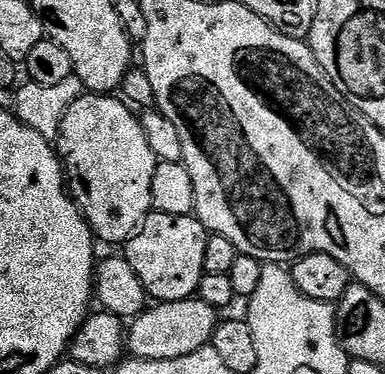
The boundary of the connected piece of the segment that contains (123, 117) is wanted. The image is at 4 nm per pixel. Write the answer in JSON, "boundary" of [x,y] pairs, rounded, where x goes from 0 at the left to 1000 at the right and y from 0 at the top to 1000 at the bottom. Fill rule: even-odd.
{"boundary":[[[221,246],[169,302],[156,364],[140,380],[156,412],[171,503],[239,612],[252,647],[319,658],[397,567],[390,497],[410,439],[390,382],[379,382],[374,326],[309,257]]]}

